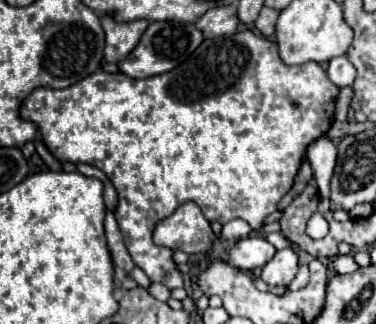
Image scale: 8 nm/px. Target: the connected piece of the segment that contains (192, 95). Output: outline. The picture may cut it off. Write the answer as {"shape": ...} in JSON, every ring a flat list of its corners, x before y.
{"shape":[[239,30,233,36,223,36,223,38,207,38,203,40,203,44,195,50,195,54,191,54,191,58,187,58,189,62,179,64,175,70,169,70,165,74,159,76,151,76,151,78,143,78,143,80,135,80,129,78,125,74,107,74,107,72,95,72,87,78,83,78,81,82,63,88,63,90,51,90,51,88,35,88,29,98,23,102,21,106,21,116,25,120,31,120,39,126,41,138,45,142,45,146,51,150,51,154,57,160,67,160,67,162,83,162,89,166,95,166,99,170,103,170,107,174,107,178,111,180,111,184,115,186,117,194,119,194,119,206,115,212,115,218,119,222,125,246,133,258,133,262,151,278,151,282,159,282,165,284,169,290,175,288,183,288,183,278,181,272,175,268,175,262,171,258,171,250,163,248,163,246,155,246,153,244,153,228,161,218,167,218,169,214,173,214,173,210,177,206,181,206,183,202,189,200,197,200,197,206,201,210,205,210,205,216,209,216,209,220,221,220,223,224,233,220,233,218,241,218,245,220,253,230,259,230,263,226,263,220,275,212,277,202,291,190,293,180,299,172,301,160,305,156,305,150,311,142,315,142,317,138,321,138,333,122,333,112,335,112,335,100,339,96,339,86,335,86,329,78,327,72,321,68,321,64,317,62,307,62,301,66,287,66,281,58,279,58,279,46,277,42,271,42,269,38,255,34,251,30]]}

